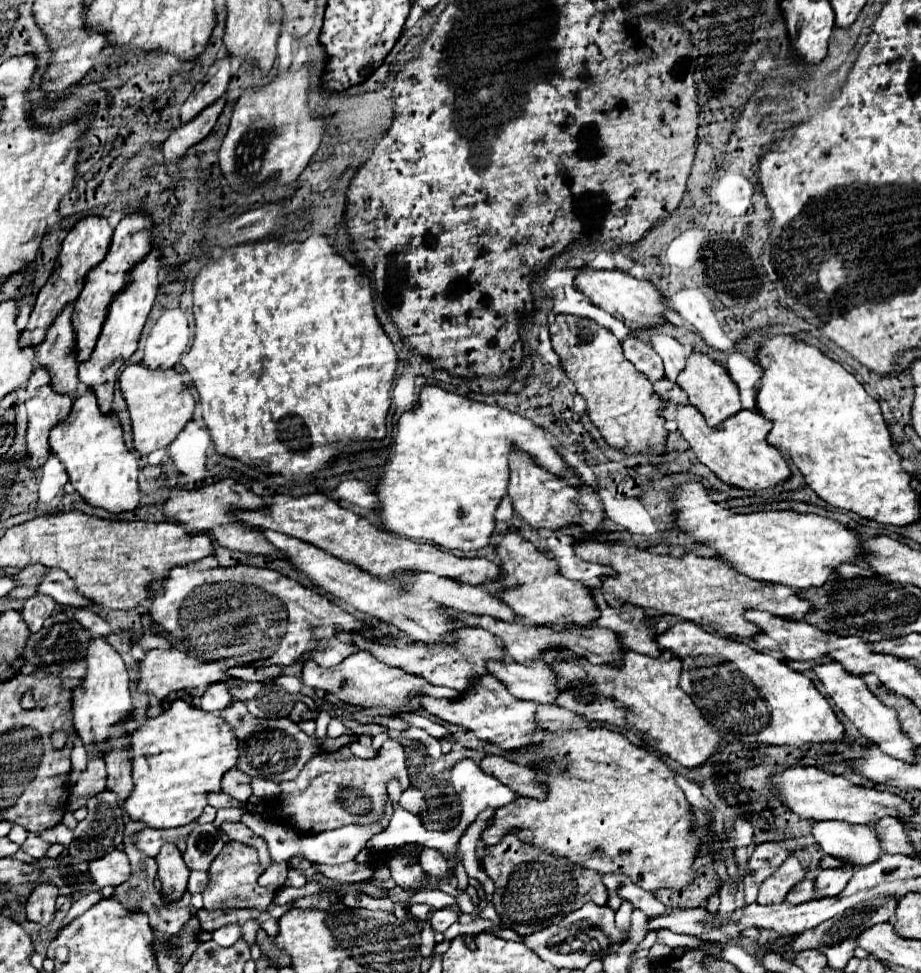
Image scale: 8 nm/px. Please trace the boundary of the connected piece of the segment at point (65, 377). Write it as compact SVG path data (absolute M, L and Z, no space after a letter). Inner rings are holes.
M69 304L63 310L63 314L59 314L59 318L53 322L43 346L39 346L39 350L35 350L33 364L35 364L35 368L45 368L51 374L51 386L55 392L67 394L75 400L75 398L79 398L79 380L77 380L77 360L73 356L75 354L75 334L73 334L73 326L71 326L71 310L73 310L73 304Z

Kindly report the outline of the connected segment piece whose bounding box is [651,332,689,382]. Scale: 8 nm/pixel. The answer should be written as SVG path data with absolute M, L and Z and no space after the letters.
M651 332L651 346L655 348L655 352L661 356L661 360L665 364L665 376L671 382L677 382L677 376L683 372L685 360L689 356L687 350L675 338L669 338L669 336L657 334L657 332Z

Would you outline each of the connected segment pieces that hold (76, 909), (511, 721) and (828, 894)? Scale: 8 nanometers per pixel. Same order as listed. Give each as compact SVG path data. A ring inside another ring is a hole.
M91 892L87 895L81 896L77 901L75 901L71 908L69 909L67 915L62 920L59 930L68 925L73 919L83 914L92 905L96 904L102 899L102 896L97 892Z
M495 676L491 678L483 678L483 682L479 682L479 686L471 686L471 690L467 690L467 694L463 698L459 698L459 702L447 702L445 698L419 698L419 704L433 716L439 716L441 720L449 722L449 724L457 724L465 730L475 732L475 736L483 742L491 742L491 744L499 744L501 750L525 750L527 746L531 746L531 736L537 730L537 704L535 702L527 702L527 700L519 700L515 696L509 694L509 690L505 688L503 682L499 682Z
M843 866L837 870L821 870L817 872L815 878L815 900L821 898L833 898L839 896L843 892L843 888L847 886L847 882L851 880L851 874L855 874L855 870L851 870L851 866Z

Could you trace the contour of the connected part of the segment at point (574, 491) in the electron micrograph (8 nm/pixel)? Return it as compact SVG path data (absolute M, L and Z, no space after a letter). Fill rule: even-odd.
M519 450L511 452L509 458L511 480L509 480L509 500L515 512L535 530L559 530L565 526L581 526L585 532L595 532L603 524L603 502L599 494L583 484L581 488L571 488L563 478L555 478L555 474L535 466L527 454L519 454Z

